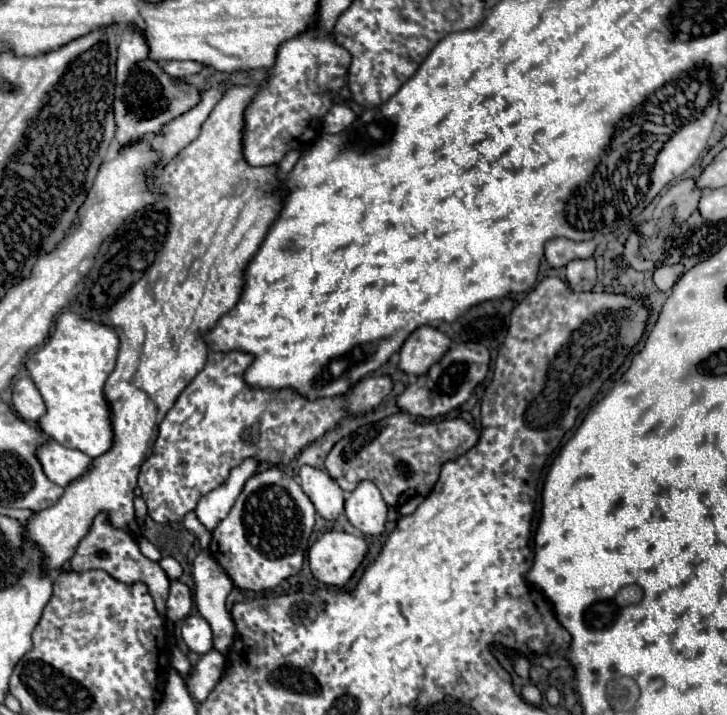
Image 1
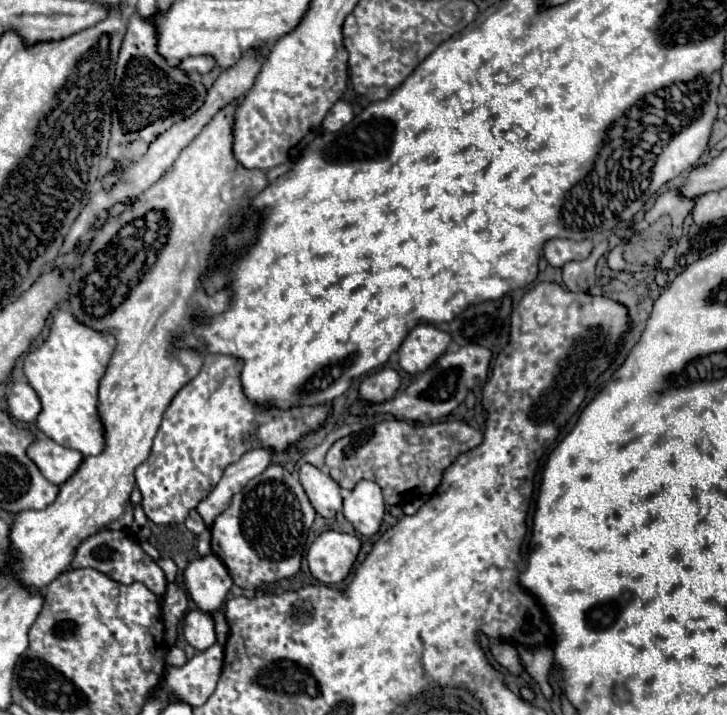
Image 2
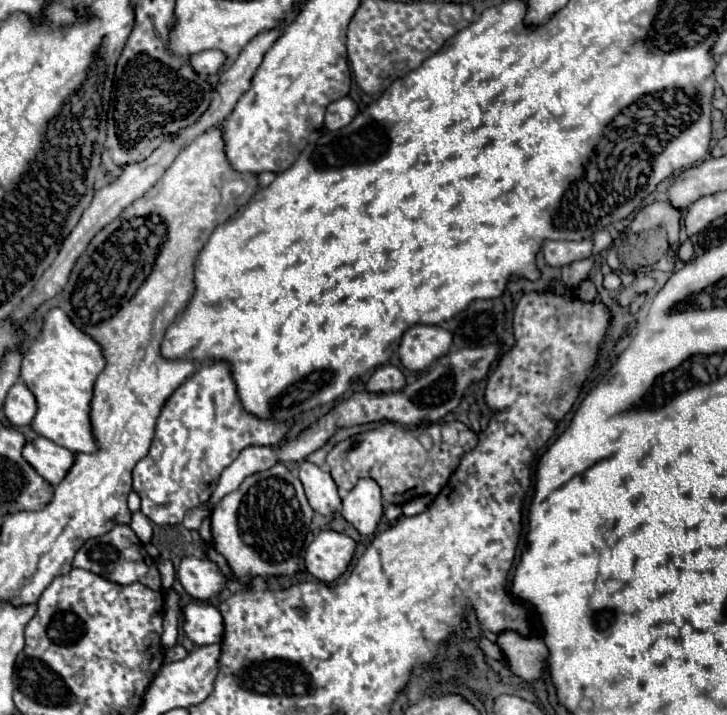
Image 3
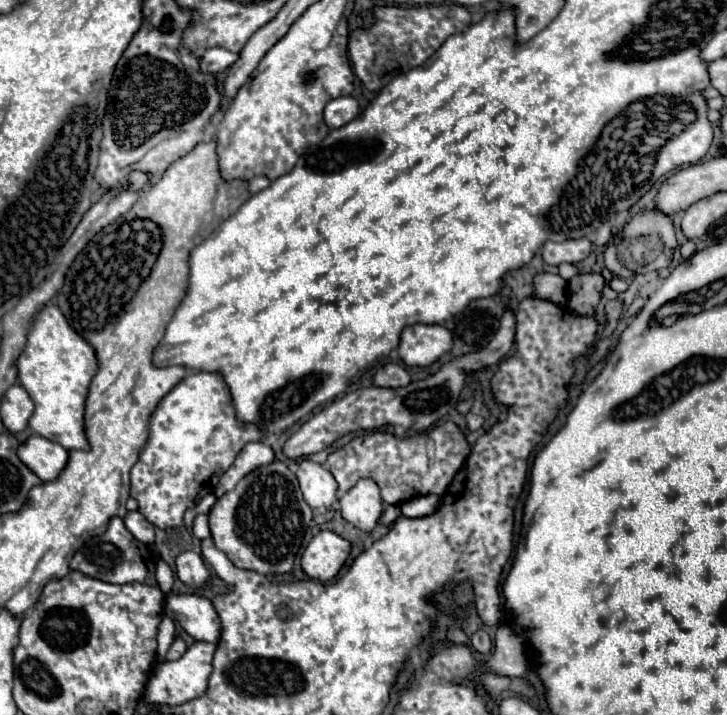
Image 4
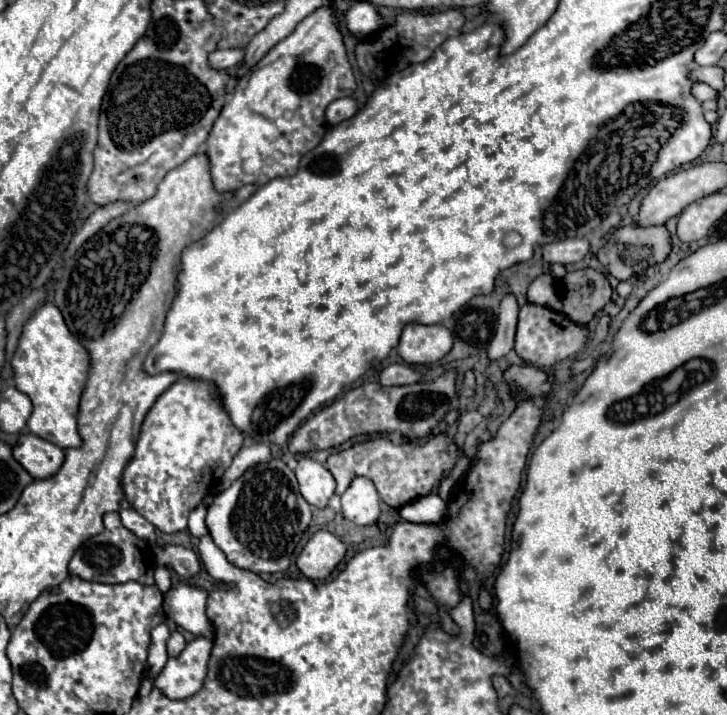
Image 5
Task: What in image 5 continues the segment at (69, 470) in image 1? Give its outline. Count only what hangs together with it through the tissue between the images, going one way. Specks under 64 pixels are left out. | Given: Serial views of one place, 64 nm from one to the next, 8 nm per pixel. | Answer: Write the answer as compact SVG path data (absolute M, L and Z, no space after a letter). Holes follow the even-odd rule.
M34 434L20 436L14 446L14 456L36 480L54 476L60 470L60 464L64 464L64 450Z

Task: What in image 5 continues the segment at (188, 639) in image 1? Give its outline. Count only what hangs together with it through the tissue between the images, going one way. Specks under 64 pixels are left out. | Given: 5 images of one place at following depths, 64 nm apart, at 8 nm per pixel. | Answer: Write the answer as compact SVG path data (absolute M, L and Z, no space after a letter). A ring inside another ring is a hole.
M180 582L164 594L164 612L166 618L192 632L194 636L214 638L214 624L206 614L208 594L196 586Z

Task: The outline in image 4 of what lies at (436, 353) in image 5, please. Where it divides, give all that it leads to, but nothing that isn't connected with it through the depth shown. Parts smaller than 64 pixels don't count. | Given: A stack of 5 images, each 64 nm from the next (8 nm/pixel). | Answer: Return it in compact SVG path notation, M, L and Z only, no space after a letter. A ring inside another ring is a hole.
M414 324L404 328L398 354L410 368L426 368L452 348L452 334L444 326Z

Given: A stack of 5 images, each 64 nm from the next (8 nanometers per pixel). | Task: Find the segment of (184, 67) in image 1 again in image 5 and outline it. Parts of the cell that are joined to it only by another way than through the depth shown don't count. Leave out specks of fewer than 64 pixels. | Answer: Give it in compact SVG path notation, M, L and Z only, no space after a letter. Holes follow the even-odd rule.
M216 48L216 50L212 50L208 54L208 64L212 68L216 68L216 70L228 70L228 68L238 66L242 58L244 58L244 50L238 50L238 48L234 48L234 50L220 50L220 48Z

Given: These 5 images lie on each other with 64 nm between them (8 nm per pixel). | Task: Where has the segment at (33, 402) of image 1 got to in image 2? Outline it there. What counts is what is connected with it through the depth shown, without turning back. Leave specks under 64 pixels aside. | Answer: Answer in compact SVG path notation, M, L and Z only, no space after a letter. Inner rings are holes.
M18 380L12 384L10 396L8 396L8 412L18 422L34 422L42 412L40 398L26 380Z

